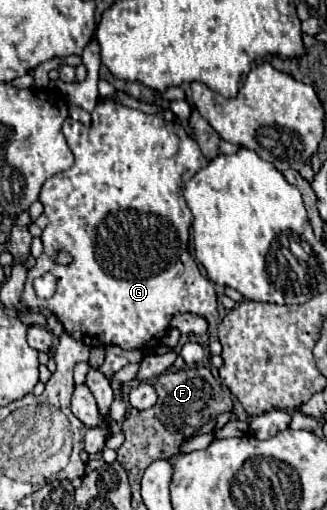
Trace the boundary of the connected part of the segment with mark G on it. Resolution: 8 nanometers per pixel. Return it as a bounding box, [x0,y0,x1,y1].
[20,102,218,350]

